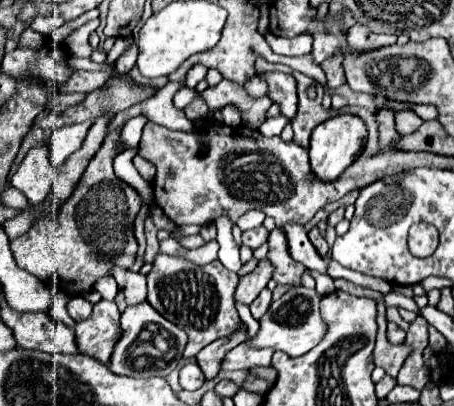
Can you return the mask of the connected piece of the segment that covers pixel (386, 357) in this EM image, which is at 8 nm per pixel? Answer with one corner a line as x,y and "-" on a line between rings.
382,324
378,328
378,338
376,338
376,346
374,346
374,364
382,366
388,374
396,376
404,358
406,358
406,348
402,344
400,346
390,344
386,340
386,326

